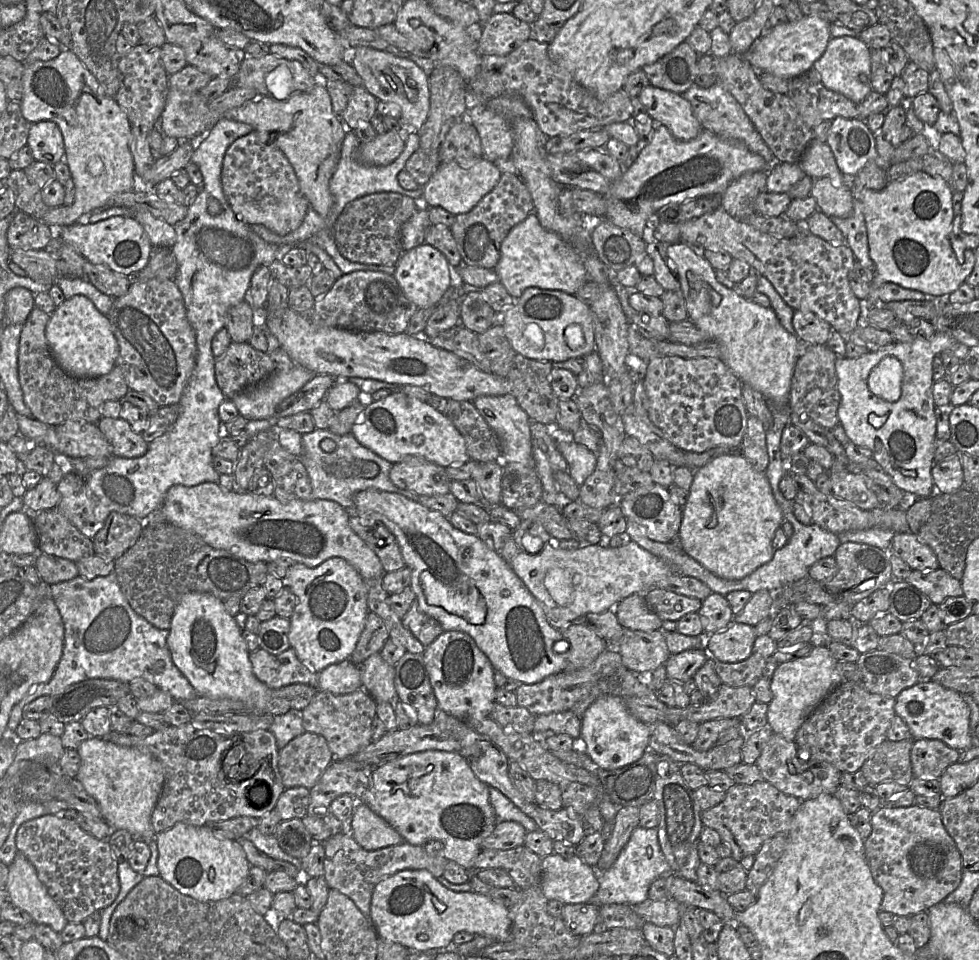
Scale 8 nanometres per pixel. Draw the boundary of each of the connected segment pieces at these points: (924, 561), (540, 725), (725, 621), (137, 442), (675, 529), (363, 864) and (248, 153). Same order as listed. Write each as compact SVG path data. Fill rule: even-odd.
M911 532L896 533L890 551L905 561L912 570L940 568L932 548L921 543Z
M573 711L536 716L533 735L540 739L551 735L566 734L579 743L581 718Z
M714 592L702 601L697 613L705 634L713 634L726 628L734 617L725 596Z
M101 417L96 424L112 446L114 457L136 458L147 452L148 443L131 429L126 420Z
M656 483L638 488L624 495L616 504L650 540L669 543L678 536L682 507L672 501L667 488Z
M338 832L333 834L324 842L324 878L330 889L335 889L350 898L366 919L370 918L371 899L375 886L387 877L390 877L403 870L427 870L436 879L443 876L445 867L449 862L443 856L443 850L437 851L435 857L431 857L423 846L414 846L405 842L375 851L367 851L359 846L348 832Z
M255 131L238 138L227 149L221 172L223 193L237 219L252 226L261 224L285 236L302 224L309 202L301 192L296 173L276 144L277 134Z

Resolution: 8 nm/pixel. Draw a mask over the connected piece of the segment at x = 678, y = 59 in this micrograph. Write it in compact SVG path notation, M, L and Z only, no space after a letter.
M685 41L656 62L641 70L650 85L682 95L694 83L699 55Z

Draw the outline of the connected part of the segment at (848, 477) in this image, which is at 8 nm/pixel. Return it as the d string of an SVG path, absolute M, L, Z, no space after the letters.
M848 471L829 472L832 494L853 503L860 509L881 508L876 493L866 484L866 477Z

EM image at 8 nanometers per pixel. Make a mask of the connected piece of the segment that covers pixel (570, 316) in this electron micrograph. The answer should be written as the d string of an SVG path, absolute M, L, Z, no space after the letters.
M530 287L515 303L499 315L505 335L520 355L539 361L563 362L583 358L596 350L590 307L576 296L556 290Z

